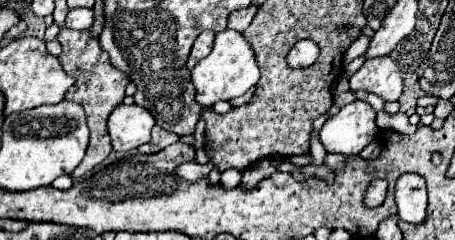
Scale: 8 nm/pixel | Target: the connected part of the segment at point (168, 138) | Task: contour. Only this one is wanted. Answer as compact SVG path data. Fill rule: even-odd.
M154 126L152 128L152 140L148 144L140 146L138 152L142 152L142 154L154 154L154 152L160 152L160 150L164 150L166 146L170 146L174 142L178 142L178 136L176 134L166 132L160 126Z

